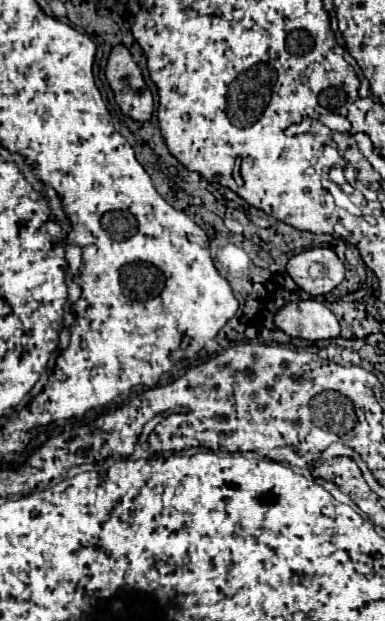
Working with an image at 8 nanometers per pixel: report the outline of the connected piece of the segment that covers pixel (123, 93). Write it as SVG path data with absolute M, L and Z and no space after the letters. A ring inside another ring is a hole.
M118 44L112 48L106 64L106 80L114 92L116 104L126 116L140 122L150 120L154 98L126 46Z

